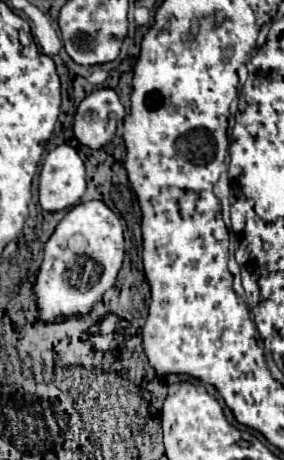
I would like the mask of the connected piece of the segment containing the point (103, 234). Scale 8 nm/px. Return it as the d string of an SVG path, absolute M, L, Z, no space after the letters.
M87 201L71 207L45 241L41 269L33 283L41 321L65 321L65 317L91 313L105 291L115 285L123 253L123 227L105 203Z

